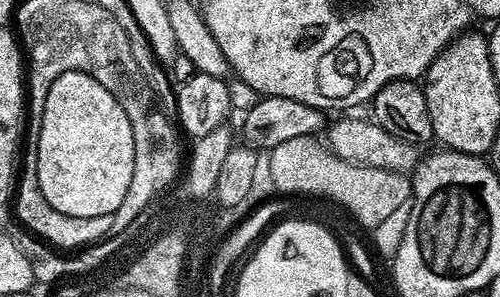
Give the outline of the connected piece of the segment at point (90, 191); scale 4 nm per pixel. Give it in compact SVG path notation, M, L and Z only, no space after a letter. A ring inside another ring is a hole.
M68 71L51 80L46 86L44 115L38 132L36 175L40 191L56 211L73 217L109 217L124 203L128 183L132 183L132 123L124 115L124 107L92 75L82 71Z

